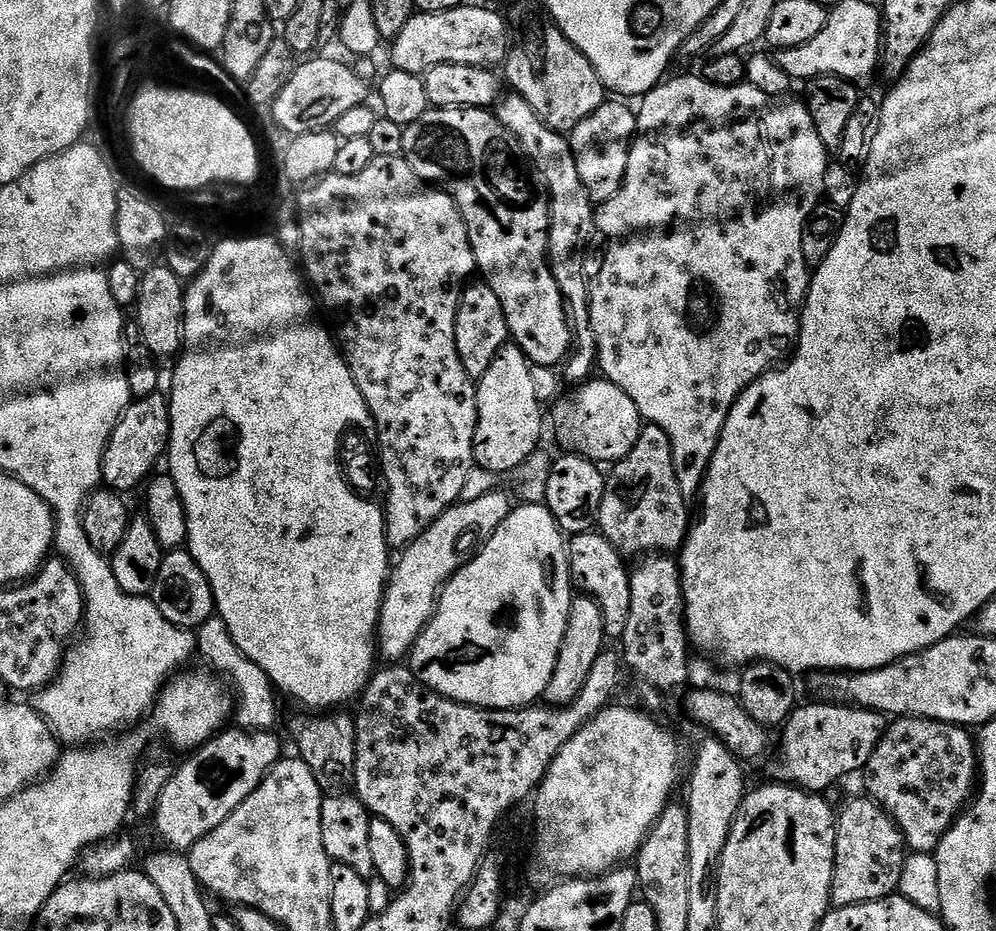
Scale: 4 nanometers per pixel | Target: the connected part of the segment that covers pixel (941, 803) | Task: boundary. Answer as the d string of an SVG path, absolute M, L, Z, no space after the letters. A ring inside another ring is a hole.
M905 715L896 718L885 729L884 736L878 742L872 759L868 761L867 771L872 771L884 784L892 788L901 788L904 792L916 796L920 808L924 811L924 820L935 834L943 834L951 828L957 816L964 811L974 792L978 780L978 744L967 727L948 724L945 720L932 720L926 716Z

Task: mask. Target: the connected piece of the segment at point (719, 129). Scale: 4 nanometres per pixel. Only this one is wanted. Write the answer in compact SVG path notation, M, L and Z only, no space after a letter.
M676 76L665 79L663 82L651 88L647 96L643 97L638 104L638 135L631 141L632 149L630 150L630 166L628 173L620 188L612 195L612 197L603 205L602 211L599 213L598 220L602 225L602 232L608 235L608 261L604 264L604 273L600 276L600 285L593 287L590 292L590 327L592 335L595 336L598 345L598 364L602 369L603 375L611 378L625 388L629 394L636 400L636 404L640 407L641 413L651 423L658 424L668 432L669 438L672 440L673 449L684 464L688 468L693 468L701 474L707 473L708 466L712 462L712 456L716 453L716 448L719 446L720 436L723 434L726 426L728 415L736 401L740 399L749 386L752 385L760 376L769 371L777 363L776 359L783 354L784 351L791 349L797 343L800 334L800 318L804 301L808 298L808 285L810 283L810 257L806 251L806 233L808 231L808 219L810 214L816 208L816 205L825 199L826 193L826 174L830 167L830 159L828 160L828 148L825 137L822 135L815 116L812 115L811 107L807 103L804 104L800 100L788 100L790 98L777 98L775 95L768 95L758 86L741 82L741 84L715 84L712 80L707 80L704 76Z

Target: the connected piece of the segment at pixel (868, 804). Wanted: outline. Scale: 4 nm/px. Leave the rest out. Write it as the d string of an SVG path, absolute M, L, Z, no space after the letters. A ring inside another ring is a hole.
M856 800L848 809L845 810L844 816L842 812L842 819L838 824L838 863L836 865L836 882L832 886L832 899L836 902L843 902L844 904L860 904L865 900L881 900L883 896L893 895L900 887L900 879L904 873L904 863L908 861L909 853L904 852L904 836L900 833L900 828L875 804L872 800Z

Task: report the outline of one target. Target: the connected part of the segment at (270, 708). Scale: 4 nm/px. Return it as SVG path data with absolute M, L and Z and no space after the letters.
M213 614L199 625L198 631L198 652L205 656L214 667L226 672L235 682L236 690L240 694L240 709L236 716L239 727L245 730L272 730L276 724L276 696L277 689L272 683L271 676L263 667L260 668L236 645L234 637L228 633L224 625L225 617L220 614Z

